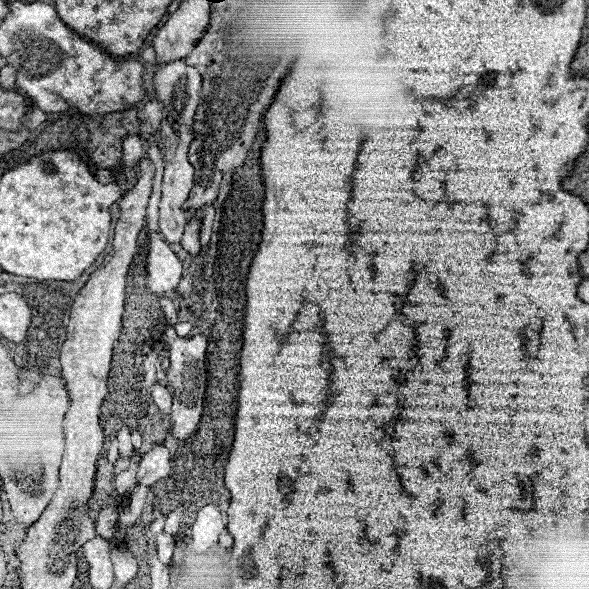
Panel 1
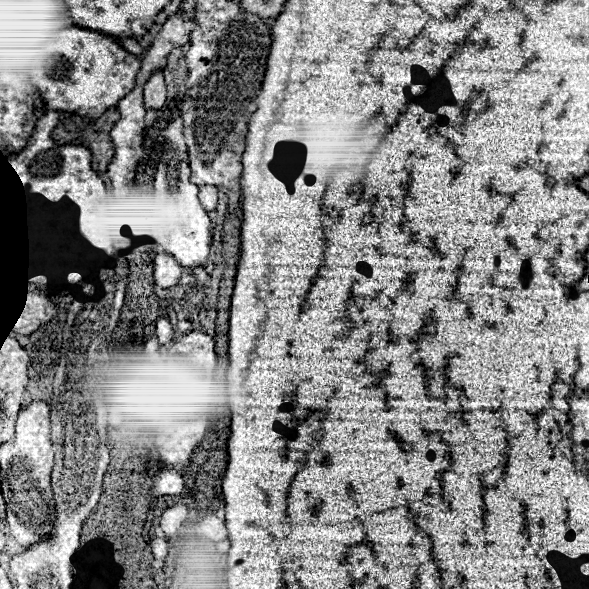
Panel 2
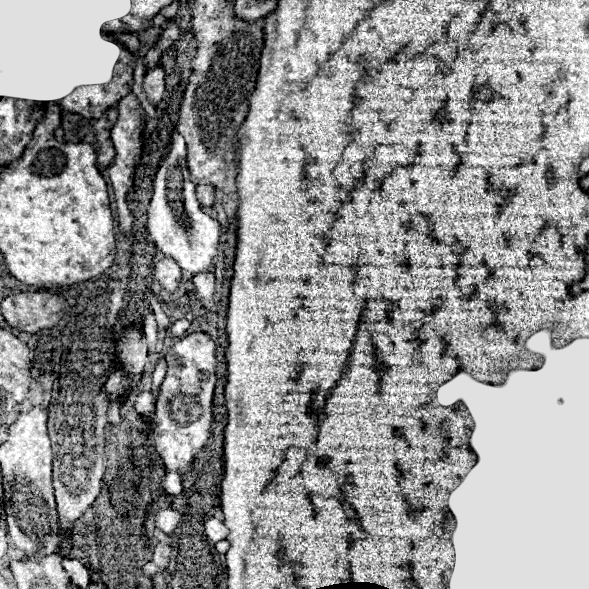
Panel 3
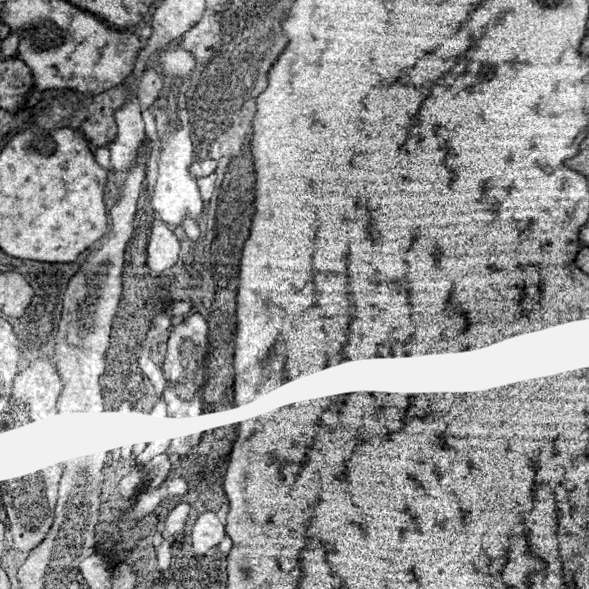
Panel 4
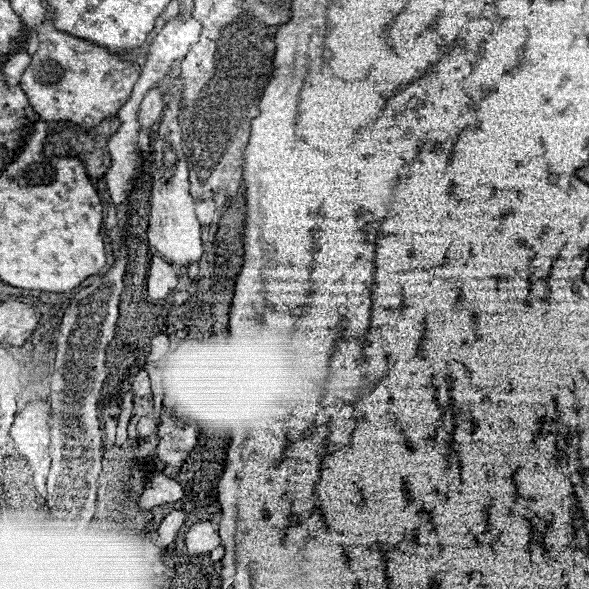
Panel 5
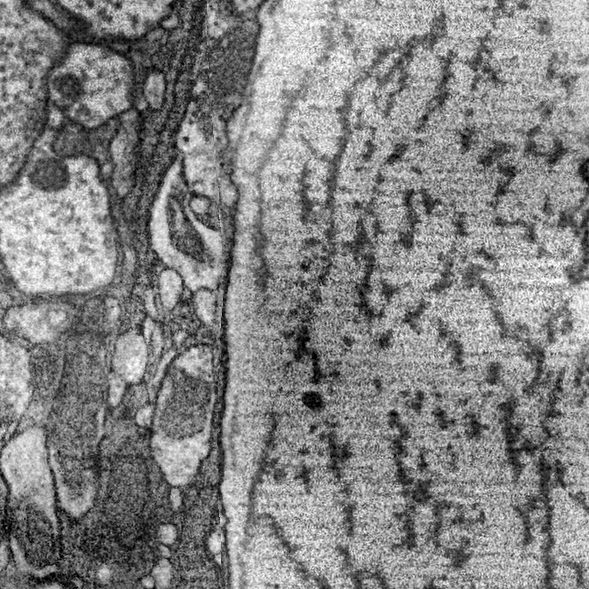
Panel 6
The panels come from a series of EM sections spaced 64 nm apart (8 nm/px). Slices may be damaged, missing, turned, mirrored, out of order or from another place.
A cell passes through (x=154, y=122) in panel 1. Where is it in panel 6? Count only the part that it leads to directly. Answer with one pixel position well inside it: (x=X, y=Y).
(x=154, y=83)

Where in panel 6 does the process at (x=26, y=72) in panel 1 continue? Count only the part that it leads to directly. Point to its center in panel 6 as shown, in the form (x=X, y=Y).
(x=93, y=83)

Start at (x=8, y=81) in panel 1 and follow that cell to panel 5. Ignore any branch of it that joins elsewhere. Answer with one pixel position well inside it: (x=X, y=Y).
(x=15, y=67)

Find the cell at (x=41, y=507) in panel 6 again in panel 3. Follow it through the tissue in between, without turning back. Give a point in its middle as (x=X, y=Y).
(x=26, y=459)

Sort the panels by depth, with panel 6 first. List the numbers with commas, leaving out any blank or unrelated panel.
6, 3, 2, 5, 4, 1

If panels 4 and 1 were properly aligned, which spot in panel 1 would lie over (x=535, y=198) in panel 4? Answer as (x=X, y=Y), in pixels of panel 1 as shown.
(x=538, y=223)

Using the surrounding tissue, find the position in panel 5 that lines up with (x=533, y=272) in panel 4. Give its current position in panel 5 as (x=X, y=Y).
(x=541, y=290)

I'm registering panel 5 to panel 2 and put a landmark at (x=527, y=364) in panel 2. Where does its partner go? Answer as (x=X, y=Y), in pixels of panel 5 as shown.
(x=532, y=355)

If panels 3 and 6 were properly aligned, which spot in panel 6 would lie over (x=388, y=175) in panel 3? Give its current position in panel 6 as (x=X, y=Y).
(x=388, y=163)

